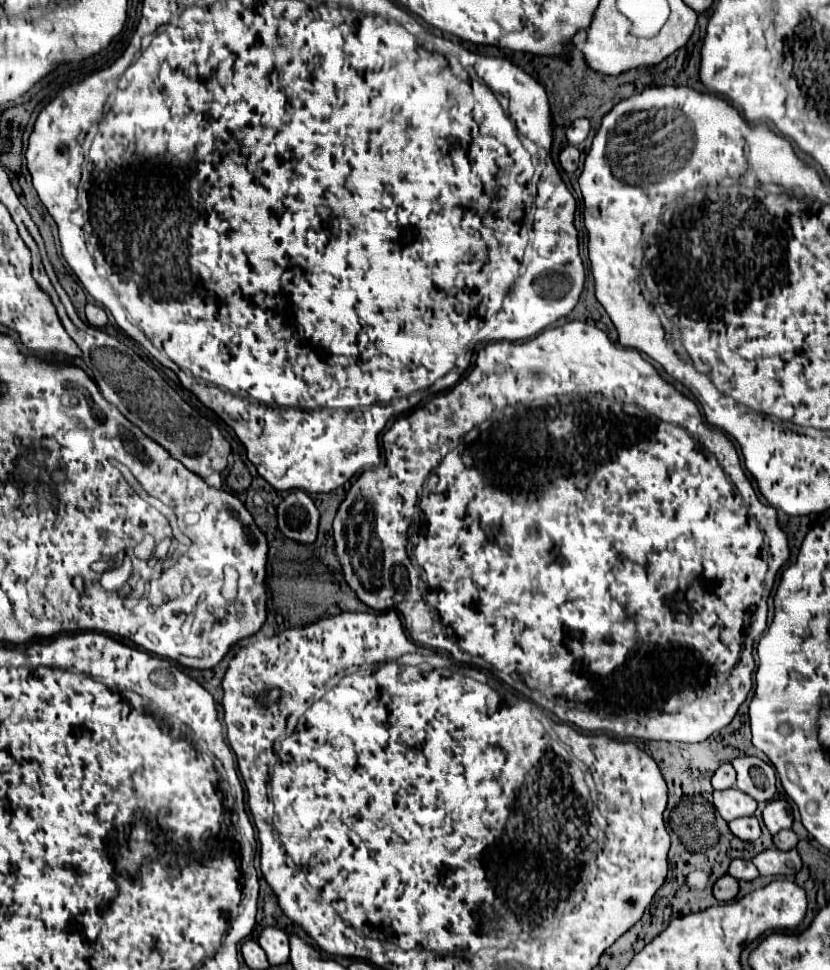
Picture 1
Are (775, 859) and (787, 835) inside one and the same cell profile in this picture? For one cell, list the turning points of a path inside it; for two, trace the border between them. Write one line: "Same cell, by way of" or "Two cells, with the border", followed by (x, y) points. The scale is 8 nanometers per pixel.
Two cells, with the border (775, 847), (777, 847), (779, 850), (784, 851), (795, 849)

